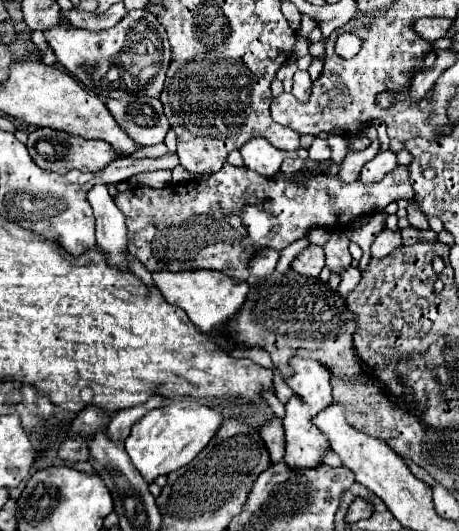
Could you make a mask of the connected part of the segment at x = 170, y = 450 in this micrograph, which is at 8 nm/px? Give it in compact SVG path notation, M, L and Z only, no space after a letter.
M172 400L166 406L148 412L138 424L134 424L130 436L124 440L126 452L136 466L136 470L148 480L148 484L160 476L170 474L194 460L194 456L206 448L210 438L222 426L224 416L206 404L198 404L194 400Z

